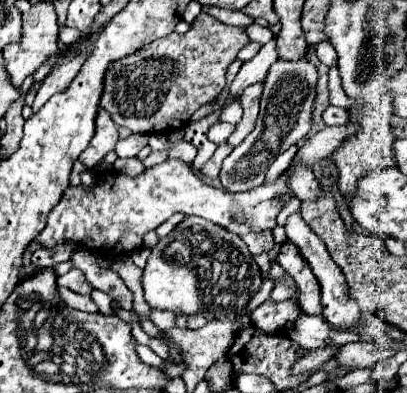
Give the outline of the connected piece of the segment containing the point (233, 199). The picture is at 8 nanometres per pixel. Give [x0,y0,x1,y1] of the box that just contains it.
[37,121,361,259]

